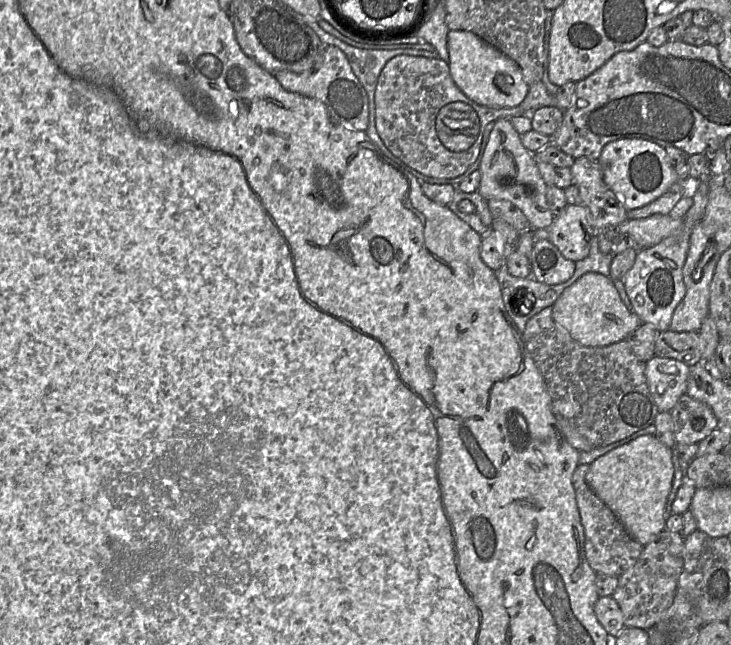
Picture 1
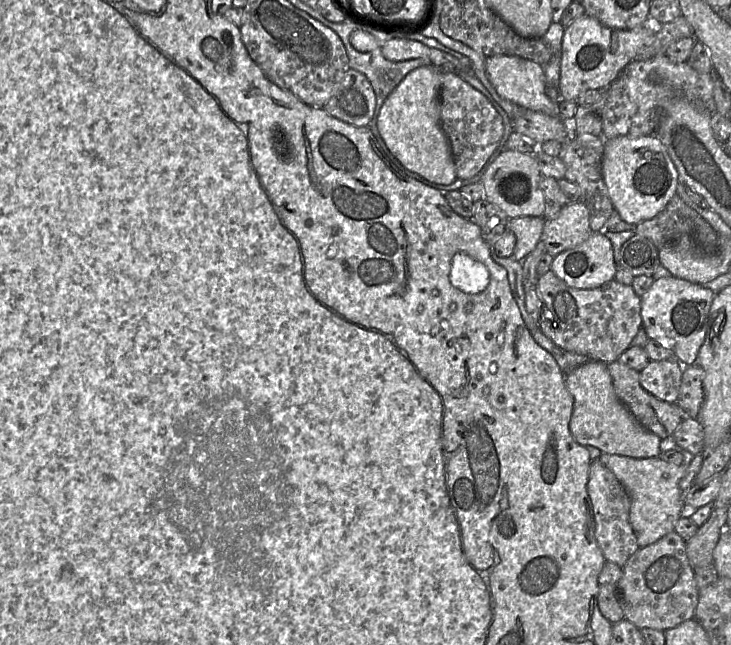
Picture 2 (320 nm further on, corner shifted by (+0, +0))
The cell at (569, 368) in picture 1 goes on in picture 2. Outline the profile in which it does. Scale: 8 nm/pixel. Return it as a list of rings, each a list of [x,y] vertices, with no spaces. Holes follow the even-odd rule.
[[[620,360],[608,363],[613,387],[619,400],[630,411],[635,420],[647,430],[658,435],[661,439],[672,436],[679,424],[687,417],[678,403],[669,403],[653,396],[640,384],[639,372],[625,365]]]

